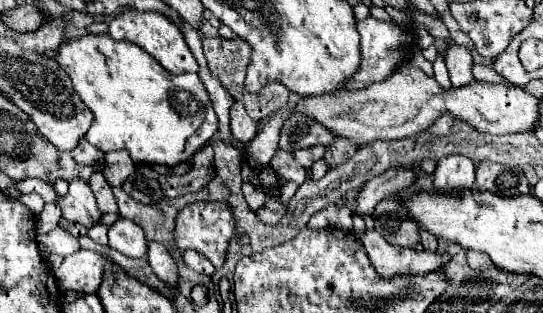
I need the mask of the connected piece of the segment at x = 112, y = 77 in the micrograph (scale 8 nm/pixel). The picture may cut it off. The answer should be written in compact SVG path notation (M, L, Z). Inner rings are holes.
M86 34L72 42L62 42L56 62L64 66L74 82L74 90L80 94L84 104L92 110L94 122L86 132L86 140L100 148L102 152L110 150L128 150L136 164L166 164L176 166L190 160L196 150L208 144L208 140L218 130L216 114L212 102L208 102L208 92L196 74L168 74L160 70L154 58L148 58L144 50L132 46L132 42L116 42L104 34Z

